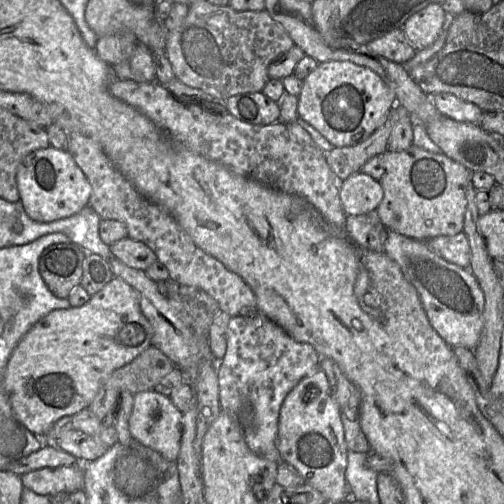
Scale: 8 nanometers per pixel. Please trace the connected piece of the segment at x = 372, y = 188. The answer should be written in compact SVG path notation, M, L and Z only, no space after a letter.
M359 171L341 181L339 196L346 215L362 215L376 210L383 199L383 189L379 180Z

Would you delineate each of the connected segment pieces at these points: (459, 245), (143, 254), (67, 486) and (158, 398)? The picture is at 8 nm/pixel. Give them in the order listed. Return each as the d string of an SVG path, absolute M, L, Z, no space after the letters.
M464 232L454 236L437 236L428 239L425 244L438 256L461 268L470 264L470 246Z
M126 237L110 246L111 255L128 267L145 271L157 261L156 254L143 242Z
M81 464L42 468L21 476L24 488L43 496L73 493L83 490L84 475Z
M153 390L134 394L132 412L129 418L129 431L134 441L158 452L168 461L176 461L180 450L182 417L169 396Z

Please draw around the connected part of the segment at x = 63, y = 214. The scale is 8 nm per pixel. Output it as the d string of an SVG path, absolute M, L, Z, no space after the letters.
M49 145L28 154L18 166L16 180L20 202L33 221L54 222L71 217L89 206L91 185L69 151Z

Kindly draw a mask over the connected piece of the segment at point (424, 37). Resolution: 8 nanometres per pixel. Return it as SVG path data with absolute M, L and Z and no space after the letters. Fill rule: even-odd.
M432 3L412 14L404 22L402 30L417 51L428 48L440 36L445 13L441 4Z

